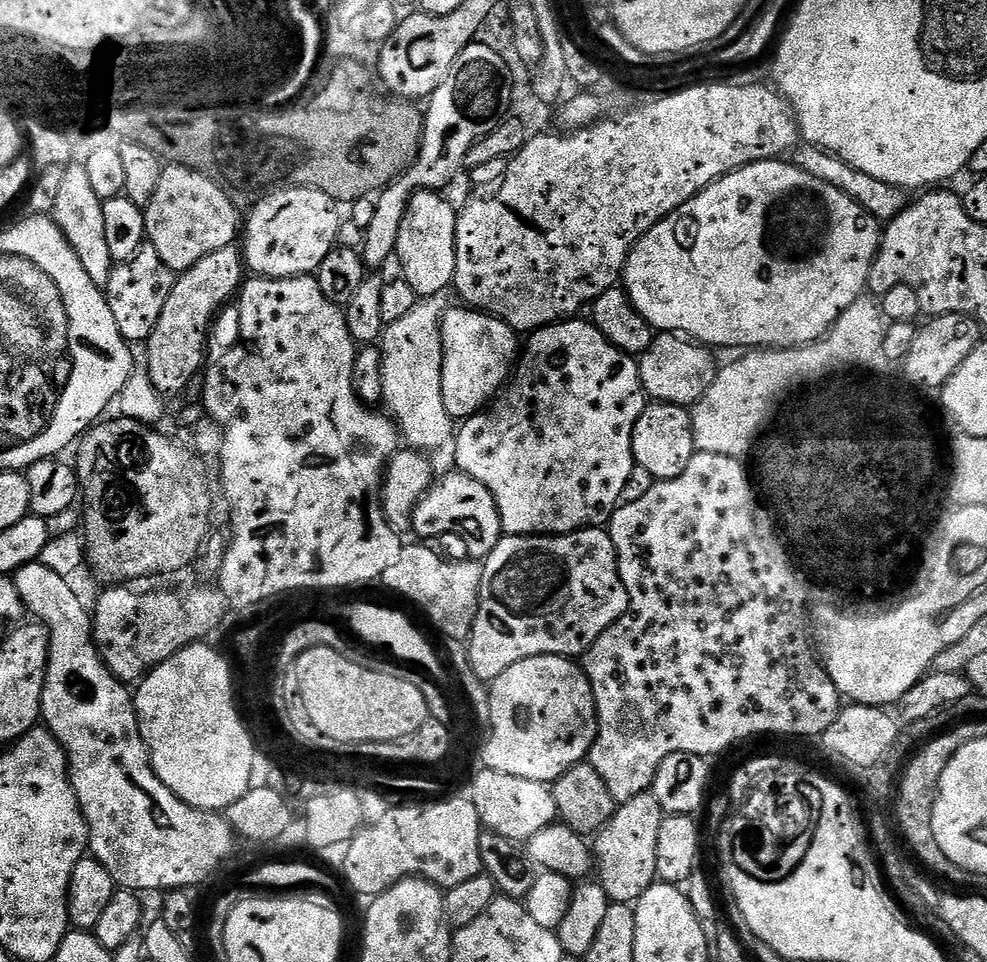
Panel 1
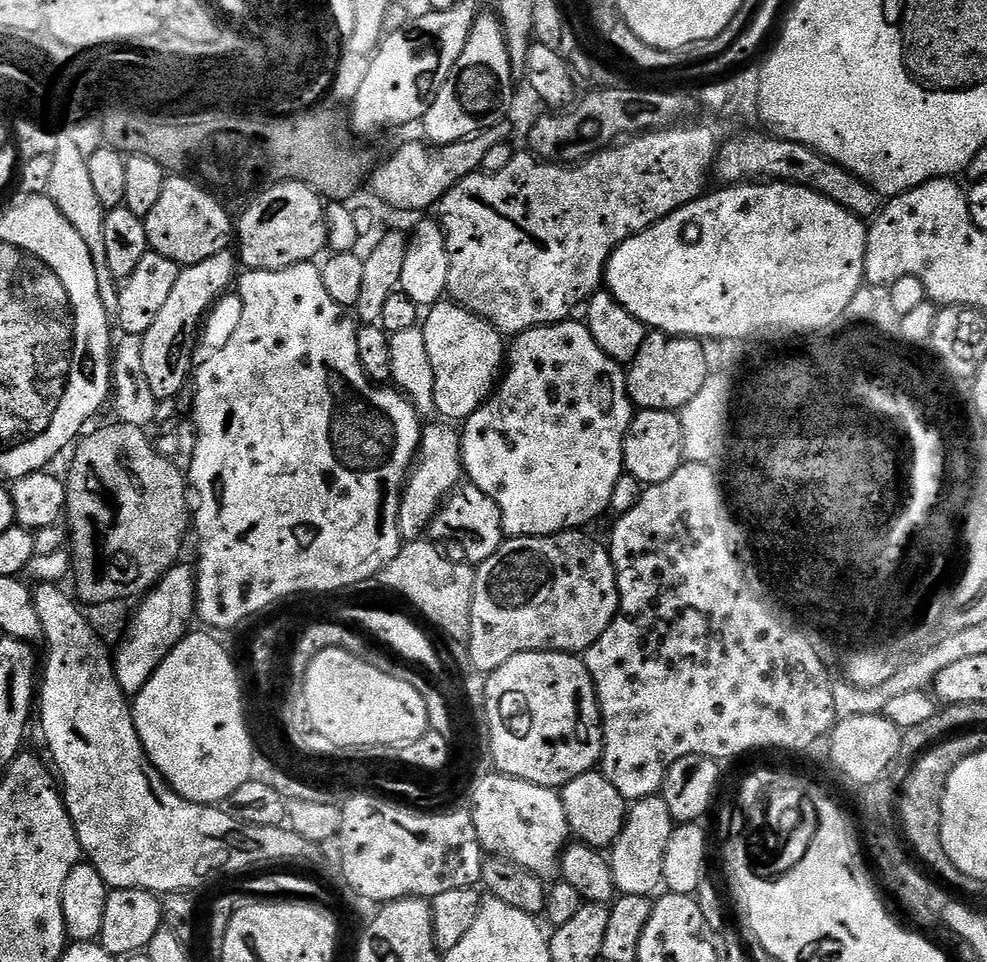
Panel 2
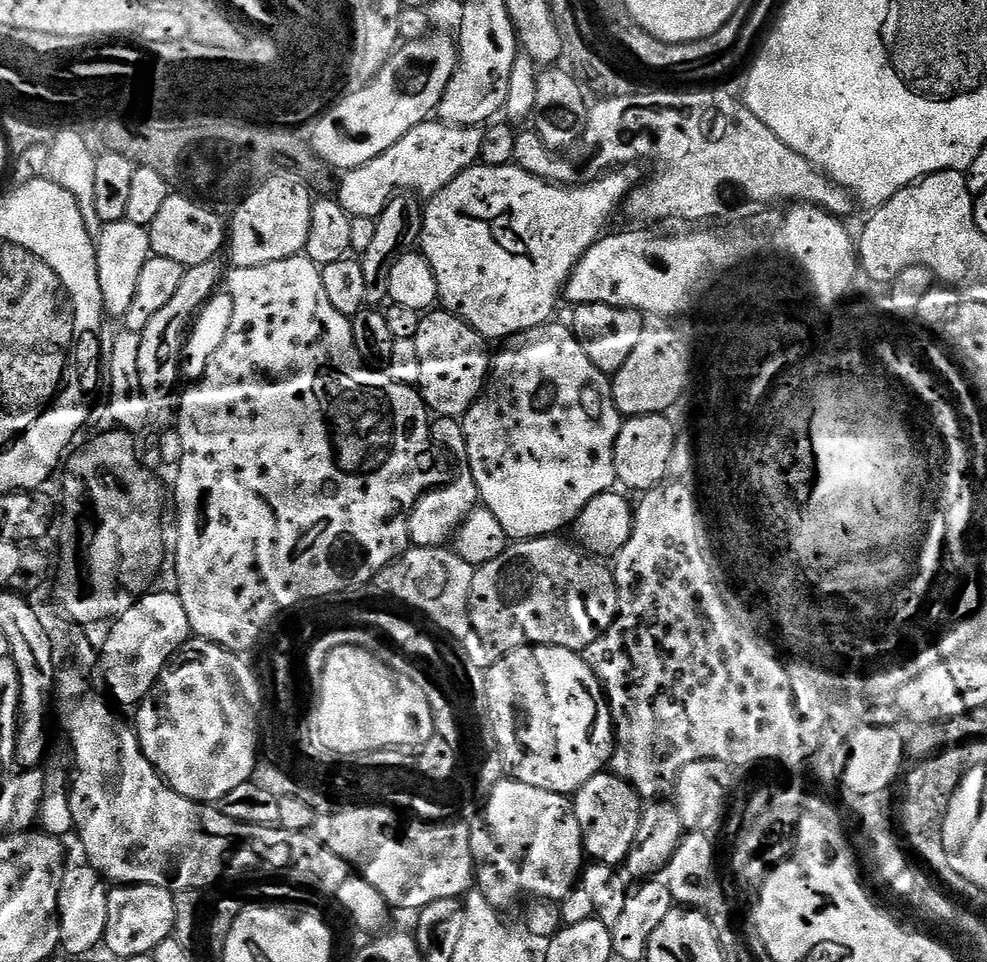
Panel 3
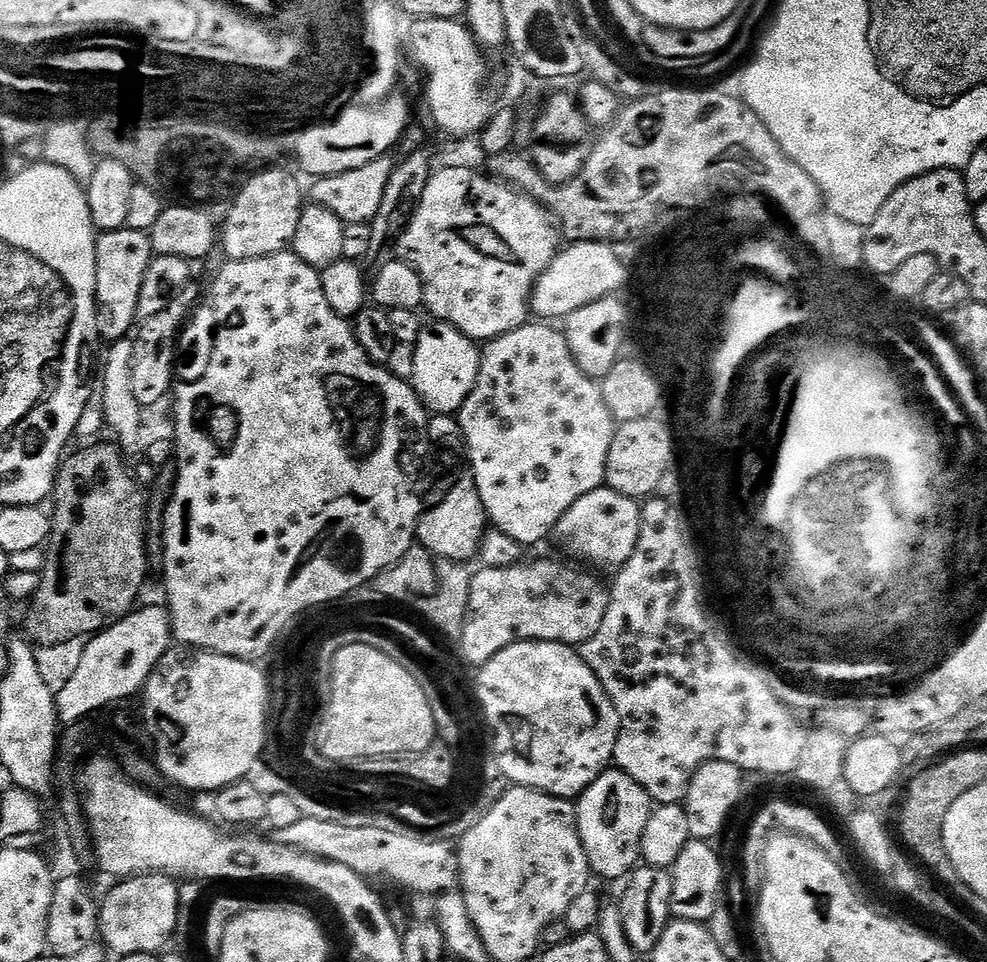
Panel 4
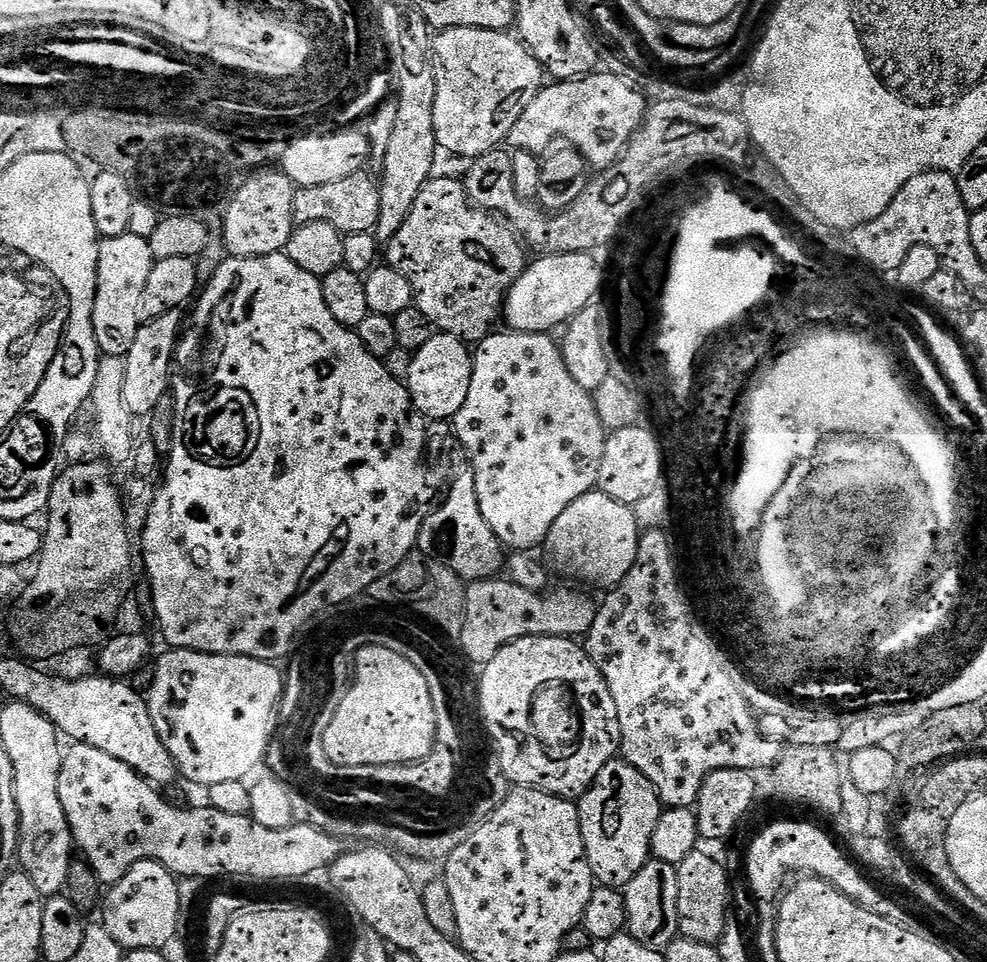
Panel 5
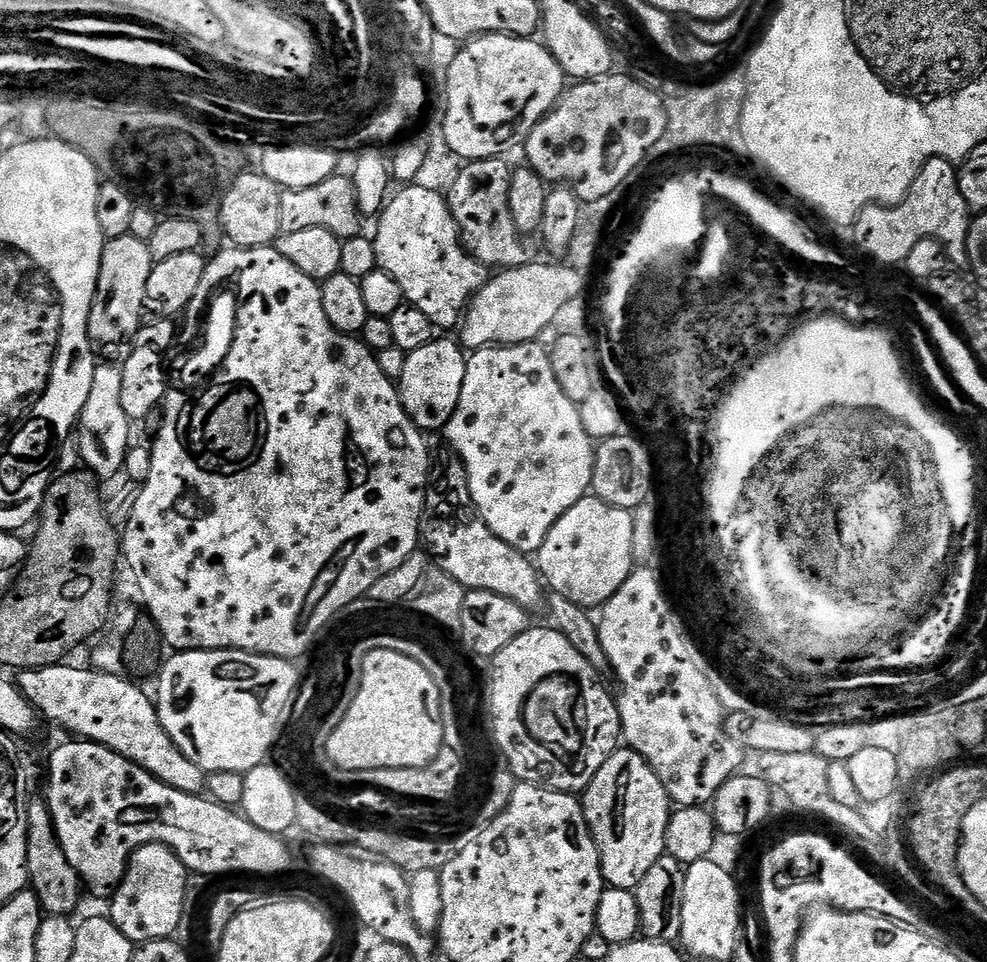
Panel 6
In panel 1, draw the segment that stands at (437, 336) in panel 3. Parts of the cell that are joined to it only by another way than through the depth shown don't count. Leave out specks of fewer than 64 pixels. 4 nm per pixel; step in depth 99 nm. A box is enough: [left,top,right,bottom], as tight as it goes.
[440,306,522,422]

